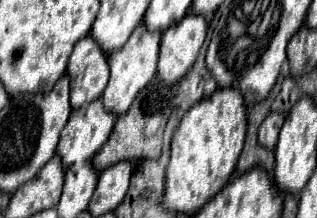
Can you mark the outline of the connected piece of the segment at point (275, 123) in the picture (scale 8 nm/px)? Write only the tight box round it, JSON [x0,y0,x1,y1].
[258,112,284,148]

